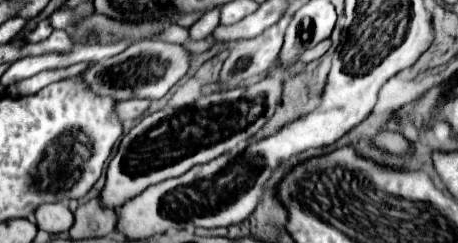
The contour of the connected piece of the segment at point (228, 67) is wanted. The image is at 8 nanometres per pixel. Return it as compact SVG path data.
M283 16L277 24L261 32L261 36L239 40L237 46L231 50L229 58L223 62L219 82L227 88L235 88L249 78L267 72L277 60L277 54L283 46L283 34L289 20L289 16Z

